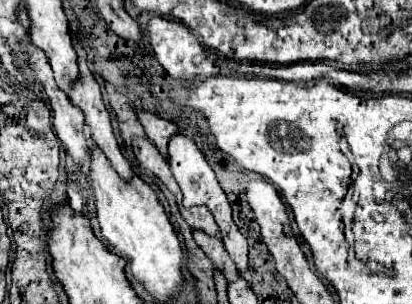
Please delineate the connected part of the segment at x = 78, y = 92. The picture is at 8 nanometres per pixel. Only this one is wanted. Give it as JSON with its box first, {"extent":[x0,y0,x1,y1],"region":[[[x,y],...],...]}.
{"extent":[68,37,134,181],"region":[[[72,37],[72,41],[74,41],[74,49],[76,49],[76,53],[78,53],[78,67],[80,67],[80,73],[78,73],[78,79],[72,83],[68,95],[70,95],[72,103],[84,111],[86,123],[90,125],[90,135],[92,135],[92,139],[98,143],[98,147],[106,153],[106,157],[110,159],[112,167],[118,171],[118,175],[120,175],[122,179],[130,181],[130,177],[132,177],[134,173],[132,173],[132,169],[130,169],[130,163],[128,163],[128,161],[124,159],[124,155],[120,153],[120,147],[118,147],[118,143],[116,143],[116,139],[114,139],[112,123],[110,123],[110,113],[108,113],[108,109],[106,109],[106,105],[104,105],[104,101],[102,101],[100,85],[96,83],[94,75],[90,73],[90,69],[88,69],[88,65],[86,65],[86,49],[80,45],[80,41],[78,41],[76,37]]]}

